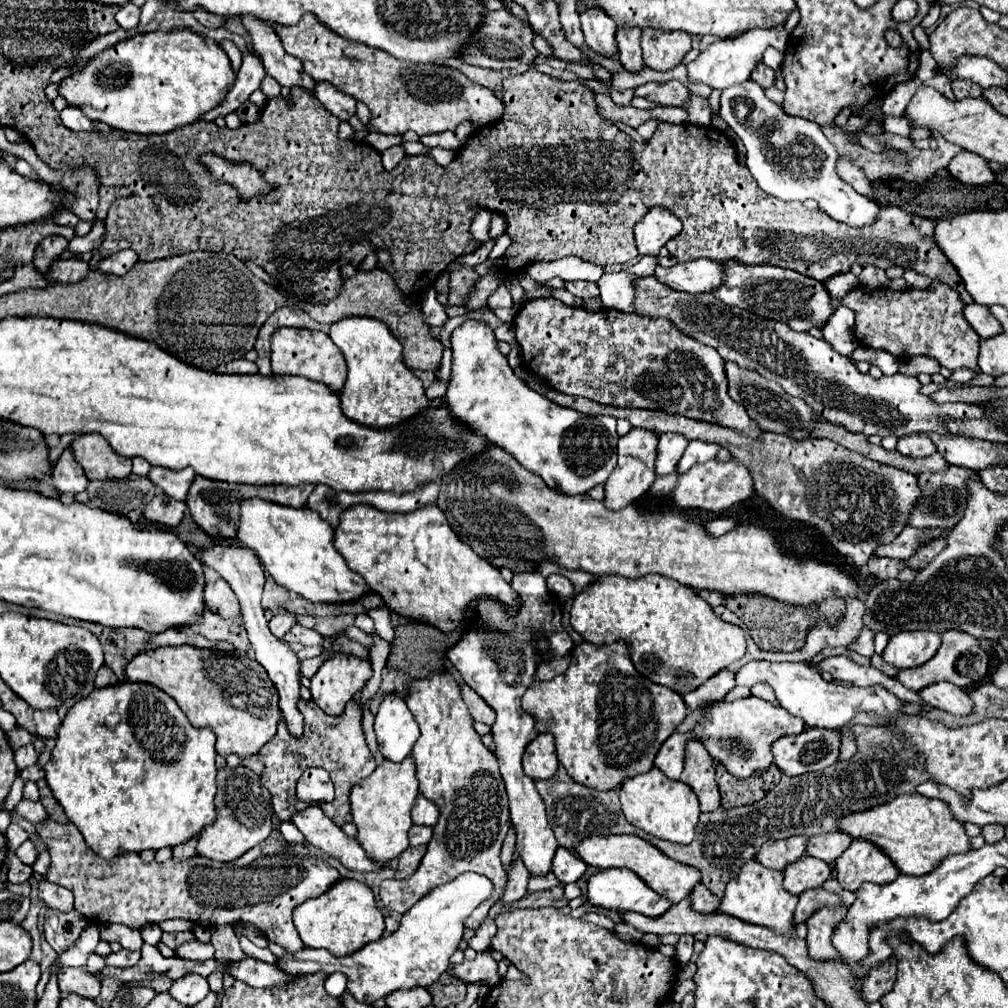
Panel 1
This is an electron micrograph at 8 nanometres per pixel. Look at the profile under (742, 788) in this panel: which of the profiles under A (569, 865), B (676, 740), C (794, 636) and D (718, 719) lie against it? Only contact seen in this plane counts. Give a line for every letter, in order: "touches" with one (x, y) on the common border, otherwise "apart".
A: apart
B: apart
C: apart
D: touches (746, 776)

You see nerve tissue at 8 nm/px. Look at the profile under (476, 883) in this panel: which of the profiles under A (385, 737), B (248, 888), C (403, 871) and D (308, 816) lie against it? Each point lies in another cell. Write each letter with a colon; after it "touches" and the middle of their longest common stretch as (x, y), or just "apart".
A: apart
B: touches (295, 951)
C: apart
D: apart

